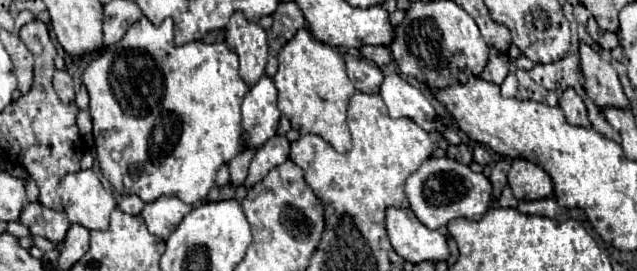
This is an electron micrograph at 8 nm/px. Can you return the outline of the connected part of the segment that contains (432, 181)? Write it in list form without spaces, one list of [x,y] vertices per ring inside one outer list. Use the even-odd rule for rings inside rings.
[[[448,156],[428,158],[414,174],[410,174],[410,178],[406,180],[406,196],[416,218],[424,226],[430,226],[430,230],[436,230],[454,218],[466,218],[476,222],[488,212],[494,202],[490,180],[484,174],[476,174],[466,164]]]

